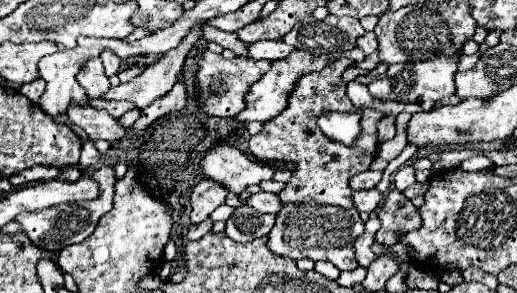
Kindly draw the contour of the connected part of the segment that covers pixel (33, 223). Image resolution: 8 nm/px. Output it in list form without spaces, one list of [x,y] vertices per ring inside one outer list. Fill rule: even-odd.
[[[102,167],[92,175],[100,185],[100,199],[94,201],[78,201],[78,203],[66,203],[56,205],[42,211],[32,213],[20,213],[16,215],[16,221],[22,227],[22,233],[34,243],[36,247],[44,251],[62,251],[66,245],[76,245],[84,239],[88,239],[98,223],[98,219],[112,209],[112,197],[114,197],[114,167]]]

